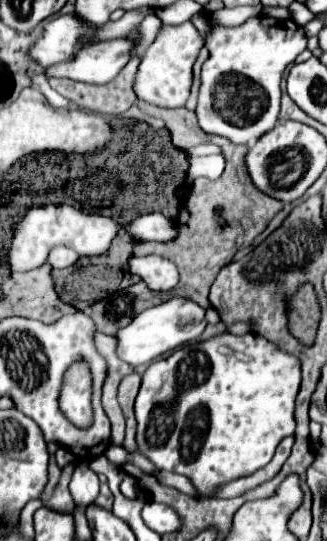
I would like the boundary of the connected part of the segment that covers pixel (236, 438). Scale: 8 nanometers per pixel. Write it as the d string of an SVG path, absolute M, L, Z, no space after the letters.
M229 332L217 334L205 342L191 342L185 344L183 348L177 348L171 356L155 360L145 372L143 372L143 384L139 390L139 396L135 400L135 418L137 418L137 446L139 452L145 454L159 470L167 470L167 472L175 472L175 474L183 474L189 480L193 480L193 484L197 484L199 488L199 498L209 498L213 488L217 488L217 484L229 482L233 480L233 476L247 476L249 472L255 472L259 468L263 468L271 458L273 452L277 448L277 444L295 432L295 420L293 420L293 410L295 410L295 396L299 392L299 384L301 384L301 362L297 356L277 348L273 342L269 342L263 336L257 334L245 334L245 336L233 336Z

